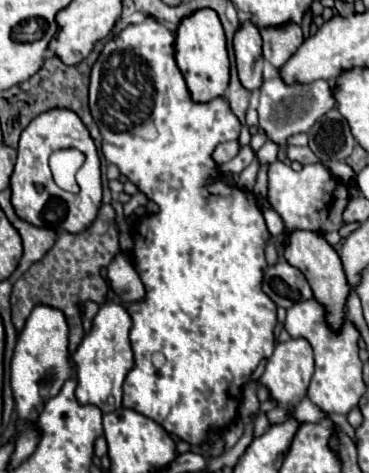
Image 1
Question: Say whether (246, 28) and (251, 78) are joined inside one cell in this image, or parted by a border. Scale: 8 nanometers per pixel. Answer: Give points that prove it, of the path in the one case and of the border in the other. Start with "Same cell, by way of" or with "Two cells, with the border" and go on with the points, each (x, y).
Same cell, by way of (243, 53)

